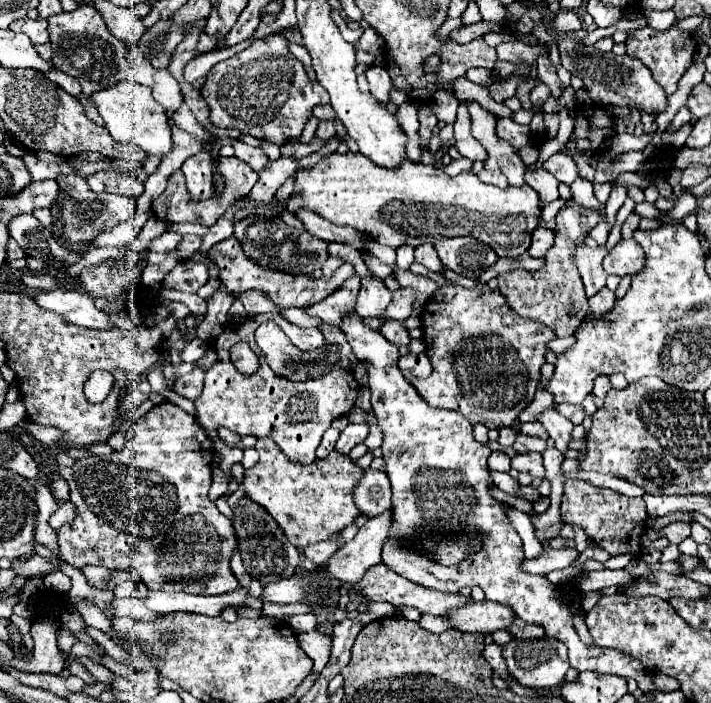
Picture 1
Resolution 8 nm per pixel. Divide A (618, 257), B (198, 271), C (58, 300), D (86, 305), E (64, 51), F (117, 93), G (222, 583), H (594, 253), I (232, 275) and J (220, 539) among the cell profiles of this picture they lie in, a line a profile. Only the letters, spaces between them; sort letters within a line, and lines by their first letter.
A
B
C D
E
F
G J
H
I

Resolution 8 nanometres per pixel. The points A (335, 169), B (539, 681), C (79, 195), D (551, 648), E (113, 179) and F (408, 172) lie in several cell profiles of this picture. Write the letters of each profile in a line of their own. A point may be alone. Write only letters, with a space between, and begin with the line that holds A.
A F
B D
C
E

